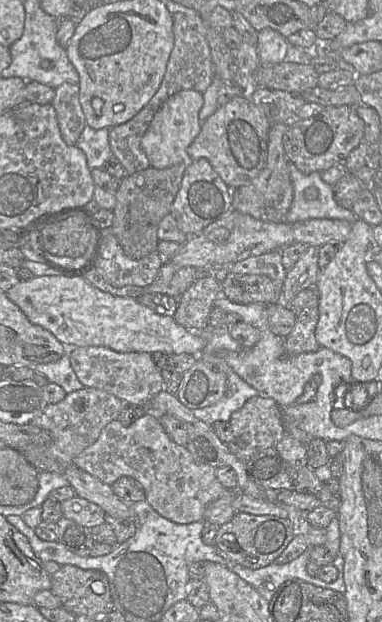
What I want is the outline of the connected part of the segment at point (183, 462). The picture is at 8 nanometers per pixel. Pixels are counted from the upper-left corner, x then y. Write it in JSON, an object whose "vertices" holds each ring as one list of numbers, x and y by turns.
{"vertices":[[146,412,129,426,124,426,118,420,111,421,102,429,98,439,73,459,72,464,110,486,123,476,135,479,152,508,162,517,179,524,203,520,204,511,211,502,226,492,234,492,228,491,219,482,216,468,196,462,185,446,173,442,152,412]]}

